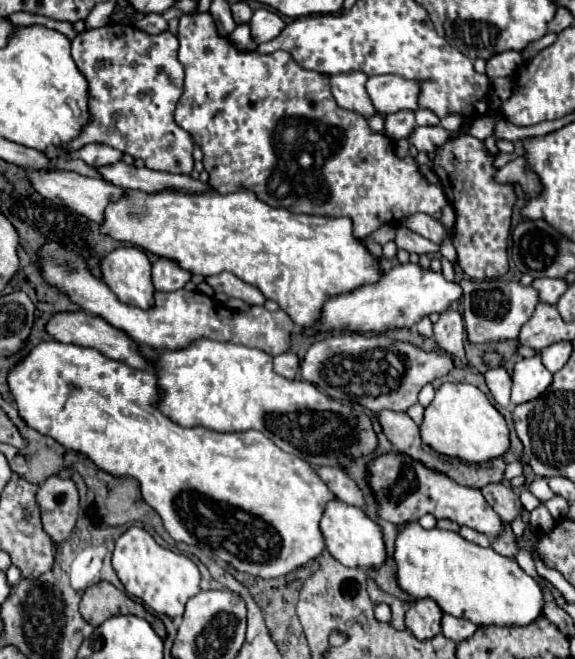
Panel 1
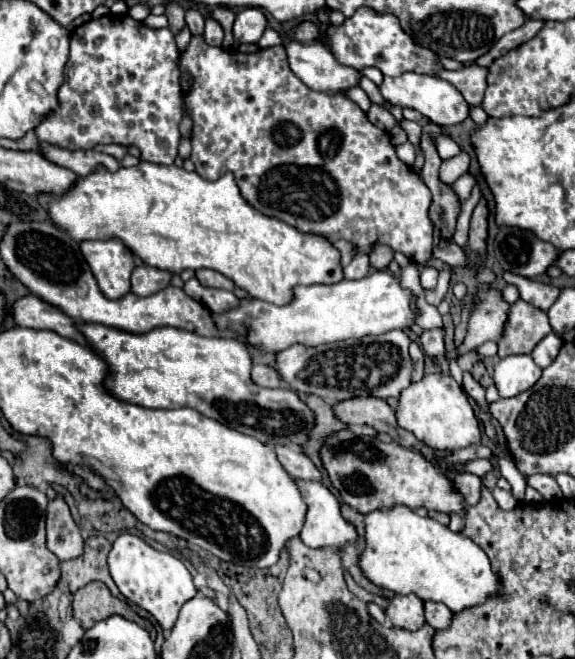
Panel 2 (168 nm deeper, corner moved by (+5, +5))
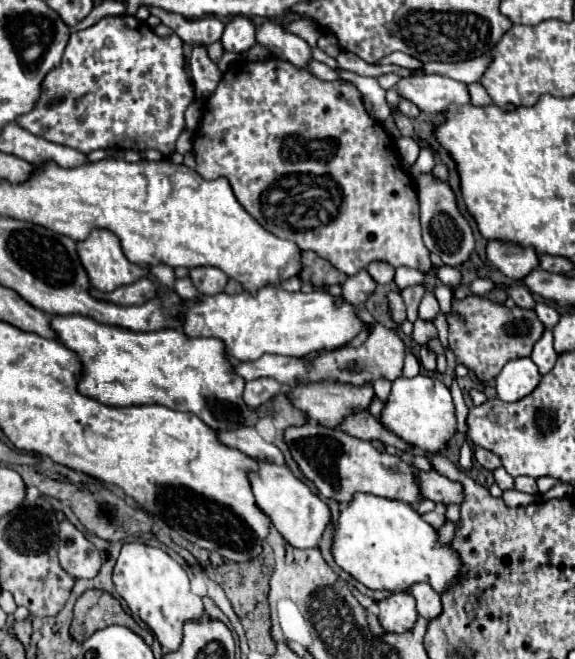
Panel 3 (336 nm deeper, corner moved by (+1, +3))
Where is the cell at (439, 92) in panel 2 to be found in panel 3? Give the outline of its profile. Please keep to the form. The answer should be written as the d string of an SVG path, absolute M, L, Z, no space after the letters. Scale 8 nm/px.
M410 76L398 84L400 96L414 102L426 114L440 114L450 104L470 104L468 86L444 76Z

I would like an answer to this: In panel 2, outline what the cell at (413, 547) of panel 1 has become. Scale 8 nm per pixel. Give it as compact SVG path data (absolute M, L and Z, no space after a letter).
M406 506L374 510L364 518L366 550L360 556L360 568L376 586L394 594L414 592L424 602L442 602L454 614L500 594L500 578L490 566L490 558L464 534L452 532L432 518L420 518Z

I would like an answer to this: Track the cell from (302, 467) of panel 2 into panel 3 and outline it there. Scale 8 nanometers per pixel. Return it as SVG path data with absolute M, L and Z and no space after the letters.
M254 426L236 428L236 430L226 430L226 432L216 430L216 436L218 436L218 440L220 440L224 446L238 448L240 452L244 452L244 454L250 456L250 458L266 460L266 462L272 462L272 464L284 464L282 452L280 452L274 444L264 442L264 438L256 432Z

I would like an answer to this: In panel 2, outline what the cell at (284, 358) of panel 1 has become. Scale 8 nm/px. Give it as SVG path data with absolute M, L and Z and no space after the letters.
M256 364L252 368L252 380L258 384L258 386L266 386L266 388L278 388L282 378L280 374L274 370L274 366L270 364Z

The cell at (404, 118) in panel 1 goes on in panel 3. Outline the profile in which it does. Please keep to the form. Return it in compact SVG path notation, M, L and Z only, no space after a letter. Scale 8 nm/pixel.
M338 70L338 76L342 76L344 80L350 80L364 96L364 106L368 110L368 114L378 120L378 122L384 122L392 116L390 112L390 106L386 102L386 90L380 88L378 80L376 78L364 78L364 76L358 76L358 74L352 74L352 72L346 72L346 70Z

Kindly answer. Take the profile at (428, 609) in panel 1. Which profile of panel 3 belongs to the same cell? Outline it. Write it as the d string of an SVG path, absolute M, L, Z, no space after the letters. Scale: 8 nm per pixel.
M396 592L390 594L388 598L378 602L378 620L380 626L386 632L396 632L402 634L406 630L412 630L418 612L416 612L416 600L412 596L408 596L406 592Z

